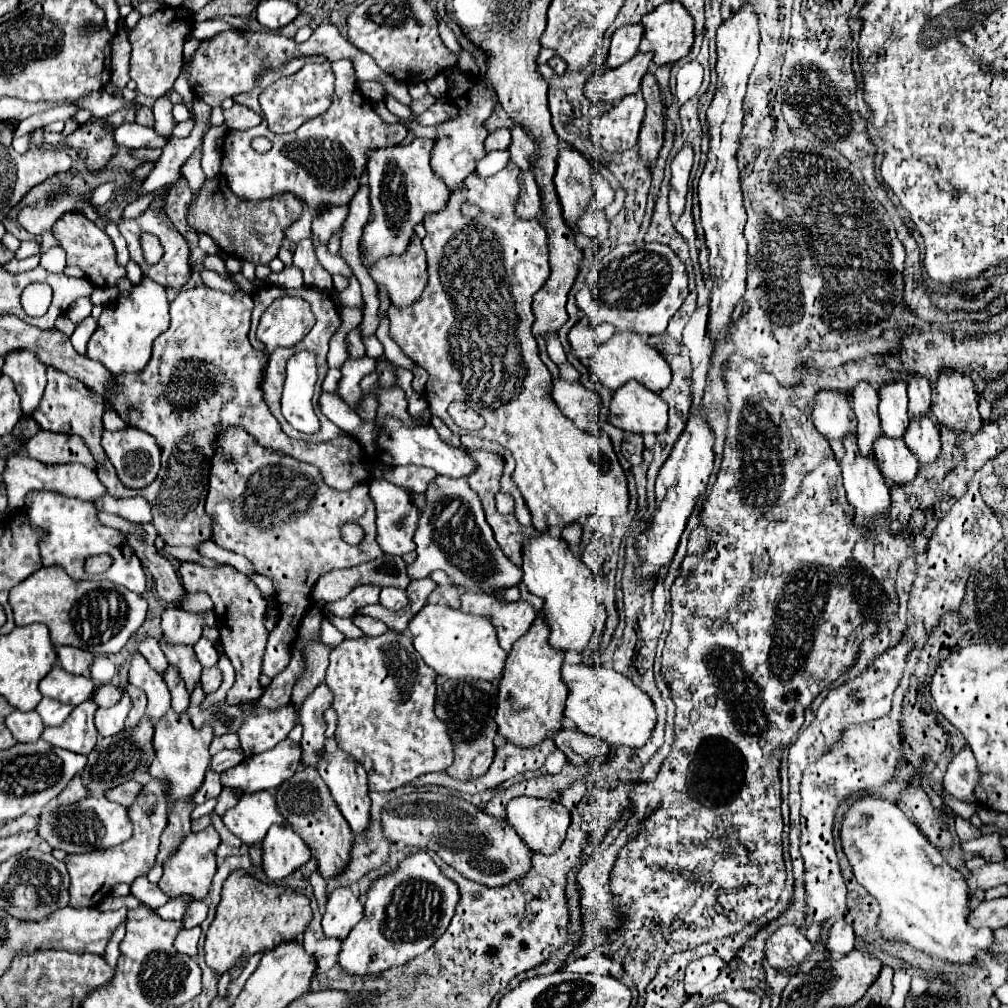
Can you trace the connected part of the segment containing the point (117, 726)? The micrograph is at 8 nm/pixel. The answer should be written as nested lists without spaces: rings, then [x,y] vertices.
[[[123,694],[121,702],[111,706],[111,708],[97,708],[95,712],[95,726],[97,726],[97,732],[101,736],[113,736],[117,732],[123,730],[123,724],[125,724],[125,718],[131,710],[131,700],[127,694]]]

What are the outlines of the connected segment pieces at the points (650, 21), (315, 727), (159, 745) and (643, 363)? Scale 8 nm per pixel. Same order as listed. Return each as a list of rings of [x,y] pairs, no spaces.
[[[667,2],[641,18],[643,40],[639,50],[653,52],[657,66],[675,64],[693,46],[693,20],[679,2]]]
[[[323,682],[301,704],[299,710],[299,718],[303,726],[301,748],[309,756],[309,760],[303,760],[303,764],[313,764],[311,758],[317,758],[323,752],[323,742],[325,742],[323,734],[327,728],[323,714],[327,708],[331,708],[331,702],[333,702],[333,694],[329,686]]]
[[[171,708],[159,722],[155,722],[155,736],[153,736],[153,746],[155,746],[155,760],[149,768],[153,778],[167,778],[169,780],[169,800],[175,802],[179,798],[193,798],[197,788],[203,784],[205,770],[209,768],[211,754],[207,746],[213,740],[213,730],[211,726],[201,726],[199,730],[193,728],[189,714],[175,714]]]
[[[617,332],[609,342],[601,344],[599,350],[589,358],[587,370],[591,380],[601,382],[611,392],[615,388],[621,388],[629,380],[637,380],[651,392],[661,392],[671,384],[671,368],[665,362],[665,358],[647,342],[643,342],[641,336],[635,332]]]

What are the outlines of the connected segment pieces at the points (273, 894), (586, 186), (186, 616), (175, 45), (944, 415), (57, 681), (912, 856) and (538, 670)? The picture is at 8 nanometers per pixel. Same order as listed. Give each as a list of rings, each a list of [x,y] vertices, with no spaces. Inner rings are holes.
[[[233,870],[223,884],[221,902],[207,930],[205,962],[211,966],[213,972],[225,974],[239,960],[245,960],[255,952],[271,950],[279,942],[301,938],[309,922],[311,908],[305,894],[277,884],[263,884],[245,870]]]
[[[561,144],[553,182],[563,208],[563,218],[569,226],[575,228],[577,216],[583,214],[593,196],[589,160],[581,152]]]
[[[167,606],[161,614],[161,628],[169,644],[195,644],[205,626],[215,626],[215,614],[209,612],[187,612],[181,606]]]
[[[161,8],[151,16],[139,18],[135,30],[129,32],[131,40],[131,64],[129,76],[137,82],[137,92],[149,98],[161,98],[175,82],[181,70],[183,58],[183,44],[191,36],[193,30],[193,12],[189,8]]]
[[[945,368],[935,382],[935,400],[931,406],[939,424],[955,430],[975,432],[981,426],[977,410],[977,390],[967,374]]]
[[[53,666],[51,672],[41,680],[39,690],[43,696],[59,700],[63,704],[79,706],[83,700],[91,698],[95,692],[95,684],[91,678],[85,676],[75,676],[65,672],[61,666]]]
[[[863,794],[855,798],[849,810],[843,814],[839,838],[857,882],[881,906],[881,918],[877,928],[887,940],[897,938],[917,950],[927,952],[937,960],[947,960],[953,964],[971,962],[979,950],[989,950],[989,946],[993,944],[993,930],[973,928],[967,924],[967,916],[971,912],[967,882],[955,868],[945,862],[939,850],[919,832],[919,828],[901,812],[897,804],[873,794]]]
[[[539,614],[531,630],[527,630],[527,634],[523,634],[509,652],[503,678],[499,682],[495,722],[507,742],[523,748],[535,746],[561,730],[561,716],[567,700],[567,686],[561,680],[561,662],[565,652],[549,646],[549,632],[549,624],[543,614]]]

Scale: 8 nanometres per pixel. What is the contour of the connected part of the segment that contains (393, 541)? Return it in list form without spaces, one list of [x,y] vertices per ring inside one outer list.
[[[377,480],[375,484],[371,484],[371,498],[377,504],[377,542],[381,550],[385,554],[399,554],[399,556],[415,550],[413,534],[417,530],[419,510],[413,504],[411,496],[399,486],[393,486],[385,480]]]

